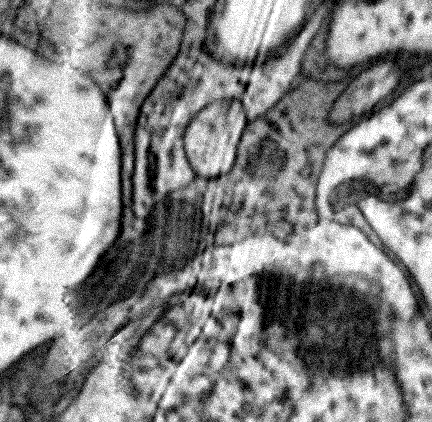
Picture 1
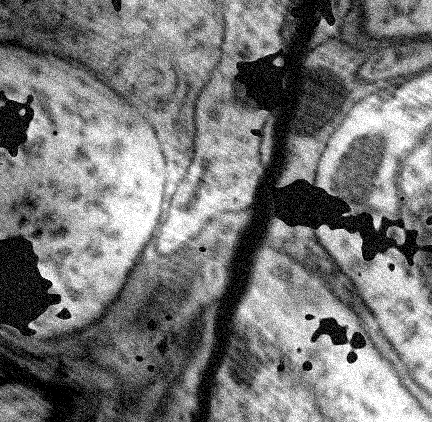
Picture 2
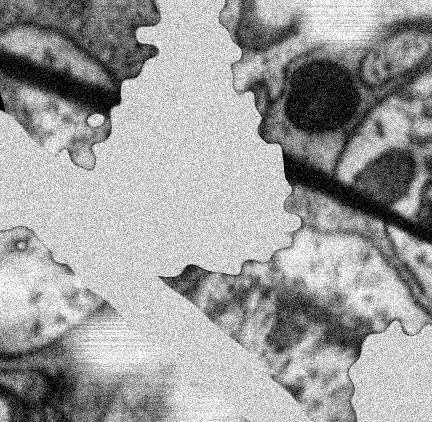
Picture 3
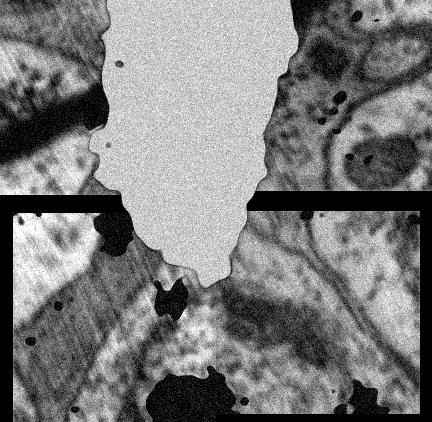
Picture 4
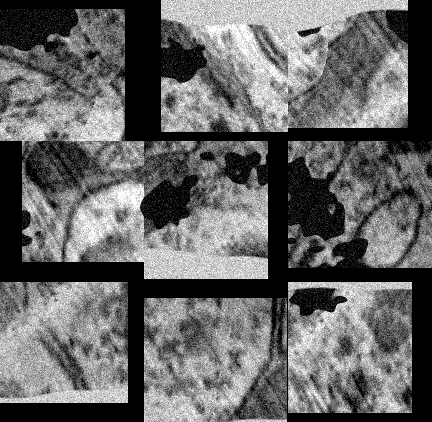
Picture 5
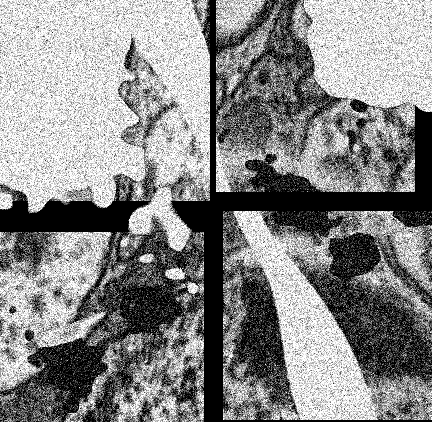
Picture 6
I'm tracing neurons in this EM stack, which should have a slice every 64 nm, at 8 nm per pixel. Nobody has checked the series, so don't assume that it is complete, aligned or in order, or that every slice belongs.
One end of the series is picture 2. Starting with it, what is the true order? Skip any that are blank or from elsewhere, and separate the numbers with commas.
2, 3, 5, 4, 1, 6

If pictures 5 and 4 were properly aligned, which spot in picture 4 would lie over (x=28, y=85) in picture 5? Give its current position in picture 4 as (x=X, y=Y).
(x=64, y=87)

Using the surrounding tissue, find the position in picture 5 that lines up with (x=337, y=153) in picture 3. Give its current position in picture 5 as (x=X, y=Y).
(x=68, y=226)

